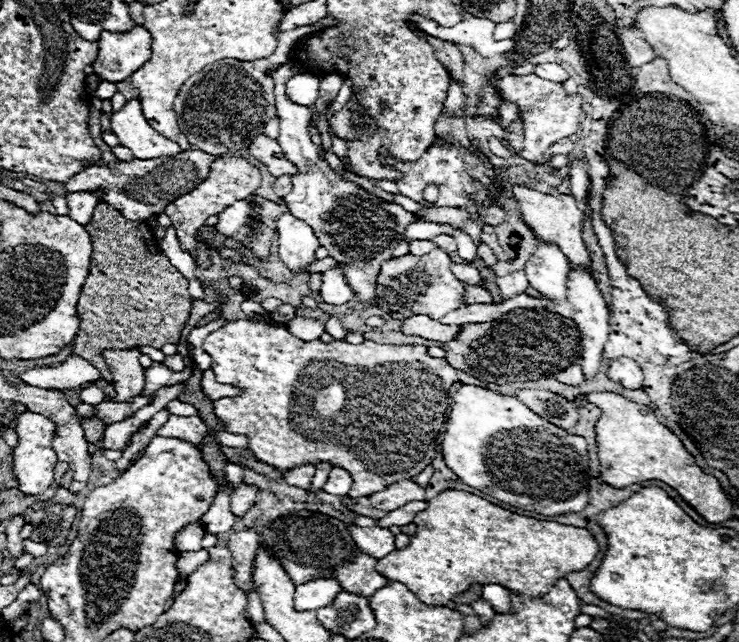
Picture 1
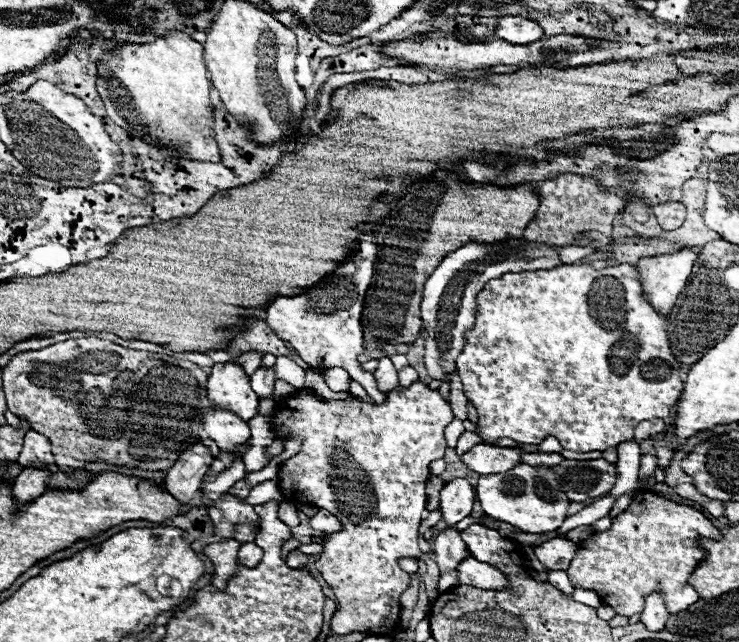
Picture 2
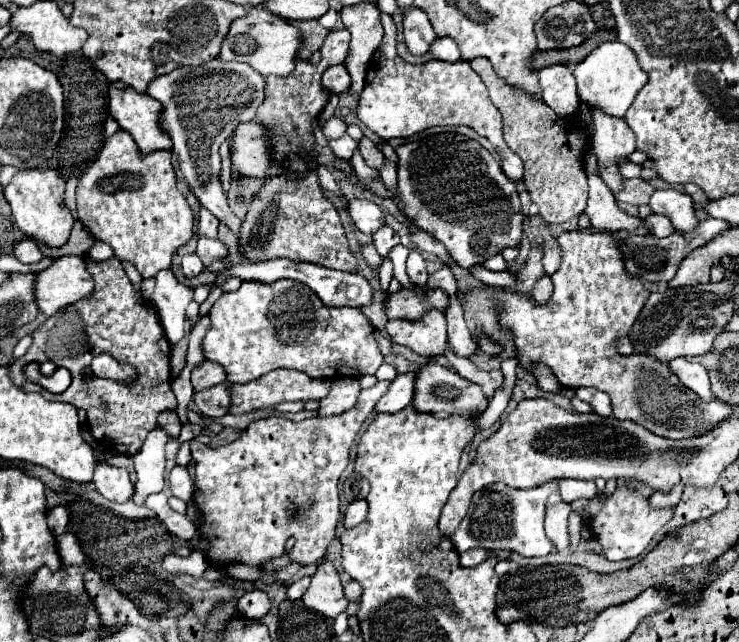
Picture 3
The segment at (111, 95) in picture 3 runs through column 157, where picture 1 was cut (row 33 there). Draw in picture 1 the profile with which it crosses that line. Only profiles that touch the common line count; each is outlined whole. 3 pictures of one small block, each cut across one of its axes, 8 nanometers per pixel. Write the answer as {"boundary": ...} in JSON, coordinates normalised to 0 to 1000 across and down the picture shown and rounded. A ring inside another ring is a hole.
{"boundary":[[[181,40],[173,50],[146,50],[146,47],[138,47],[133,65],[135,65],[135,78],[133,78],[130,97],[124,100],[127,112],[138,125],[165,128],[165,125],[171,125],[181,109],[187,109],[203,90],[206,53],[198,44],[192,44],[192,40]]]}

